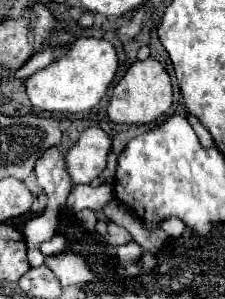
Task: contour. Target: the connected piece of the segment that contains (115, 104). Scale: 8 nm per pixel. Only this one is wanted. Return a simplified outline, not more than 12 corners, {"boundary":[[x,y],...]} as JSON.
{"boundary":[[136,60],[114,86],[108,116],[148,124],[172,106],[158,60]]}

